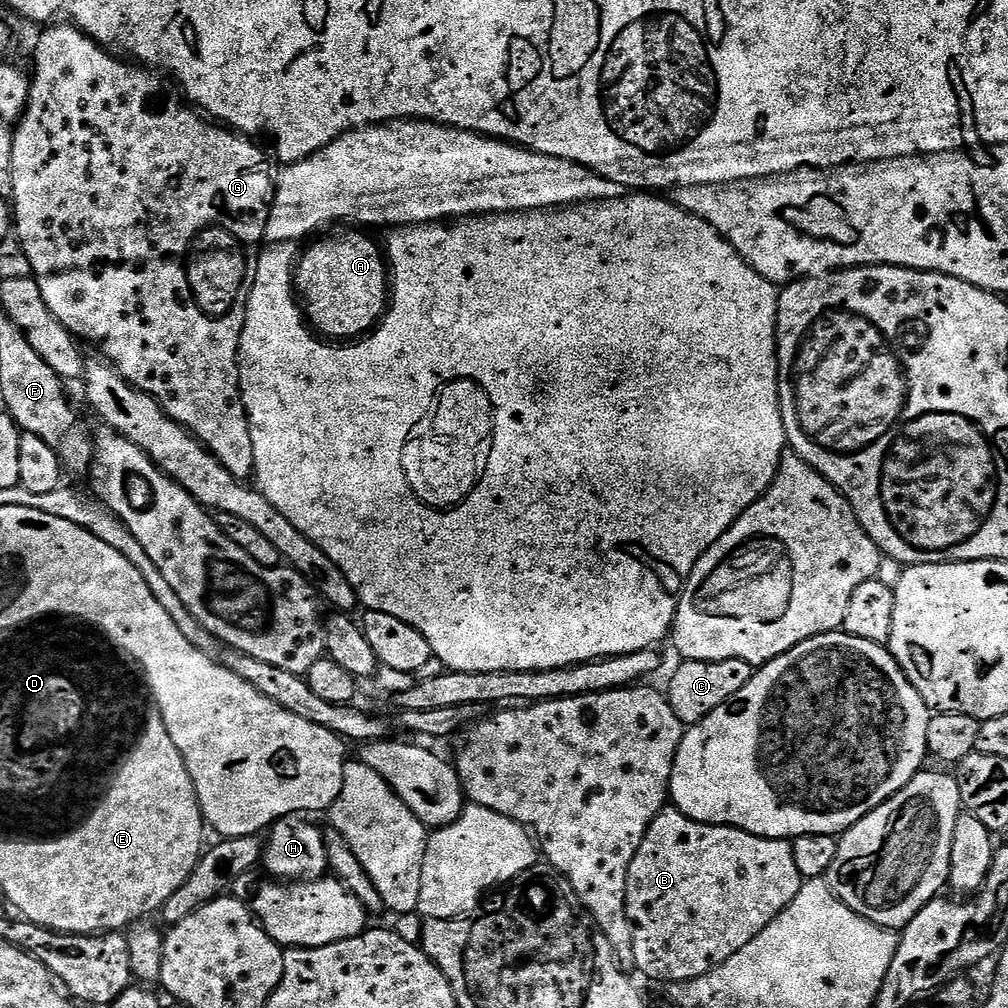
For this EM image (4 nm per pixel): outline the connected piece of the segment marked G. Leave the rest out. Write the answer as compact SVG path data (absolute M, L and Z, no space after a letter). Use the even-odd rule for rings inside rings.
M60 22L45 27L41 32L44 33L37 38L36 49L32 52L28 105L24 117L14 125L10 154L10 203L14 217L14 236L30 262L38 290L42 290L46 306L64 328L81 341L100 344L99 355L105 361L114 362L116 371L127 384L133 384L139 392L153 396L167 416L196 437L236 480L247 481L255 473L256 467L254 442L250 438L248 416L244 413L244 399L240 393L240 329L244 326L244 320L232 316L232 320L224 320L224 324L212 324L212 320L204 320L196 308L184 308L184 300L188 300L188 284L184 284L184 272L180 272L180 252L184 252L184 240L188 240L188 236L192 236L200 224L208 224L208 220L220 220L220 224L228 224L228 228L239 233L244 240L254 242L257 246L264 244L264 231L268 225L266 206L271 205L274 195L273 157L269 153L268 157L256 145L255 139L233 132L183 103L180 105L170 93L164 92L165 77L159 71L117 58L71 23ZM56 280L60 280L60 300L56 300Z

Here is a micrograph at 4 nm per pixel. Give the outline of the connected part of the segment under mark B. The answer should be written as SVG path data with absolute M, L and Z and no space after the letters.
M674 806L665 807L646 830L646 838L642 838L642 846L638 846L638 854L634 854L634 862L630 862L628 871L626 914L632 923L632 949L634 950L632 964L642 975L649 976L652 980L661 980L665 986L702 978L718 966L722 966L726 958L734 958L734 954L738 954L742 946L758 938L758 934L762 934L762 930L766 930L766 926L770 926L770 922L774 922L774 918L778 918L778 914L782 914L782 910L786 910L786 906L794 902L801 883L802 877L794 862L794 850L789 841L755 836L744 828L728 828L725 824L703 824L697 820L691 820L689 816L682 814Z

